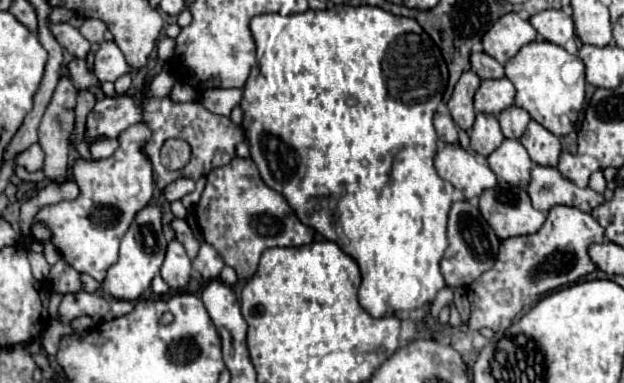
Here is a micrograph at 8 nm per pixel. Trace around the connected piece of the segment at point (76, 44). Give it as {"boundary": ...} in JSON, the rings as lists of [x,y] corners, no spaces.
{"boundary":[[[54,24],[50,26],[54,38],[58,40],[58,44],[62,48],[66,48],[72,56],[76,58],[86,58],[86,54],[90,52],[90,42],[70,24]]]}

